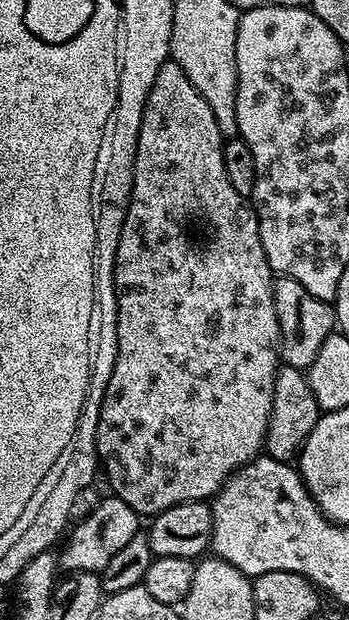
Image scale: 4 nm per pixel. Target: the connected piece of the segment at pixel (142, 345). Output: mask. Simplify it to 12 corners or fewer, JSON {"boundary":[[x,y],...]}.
{"boundary":[[173,61],[95,453],[141,517],[264,450],[275,279]]}

